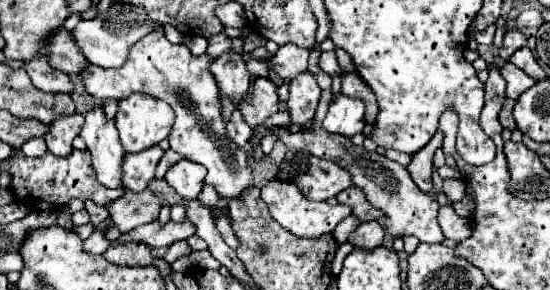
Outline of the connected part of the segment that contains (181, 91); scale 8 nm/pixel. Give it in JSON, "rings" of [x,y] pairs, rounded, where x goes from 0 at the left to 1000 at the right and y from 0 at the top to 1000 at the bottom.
{"rings":[[[289,86],[278,114],[238,162],[224,231],[184,238],[162,224],[147,252],[147,272],[155,314],[176,341],[220,348],[238,321],[260,321],[304,348],[318,383],[318,424],[304,472],[311,514],[344,555],[365,562],[376,583],[373,631],[384,631],[398,672],[424,686],[460,638],[460,610],[449,576],[449,528],[413,479],[398,307],[380,238],[387,210],[391,203],[376,183],[351,197],[336,155],[307,148],[296,93]]]}

